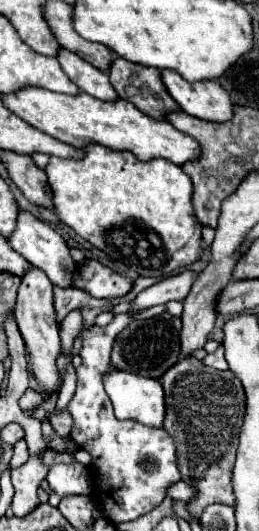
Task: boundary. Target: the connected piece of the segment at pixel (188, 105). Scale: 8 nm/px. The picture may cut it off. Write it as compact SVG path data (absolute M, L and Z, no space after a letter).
M162 70L160 76L168 94L172 94L186 114L210 122L226 122L232 118L232 100L216 80L184 82L174 70Z

